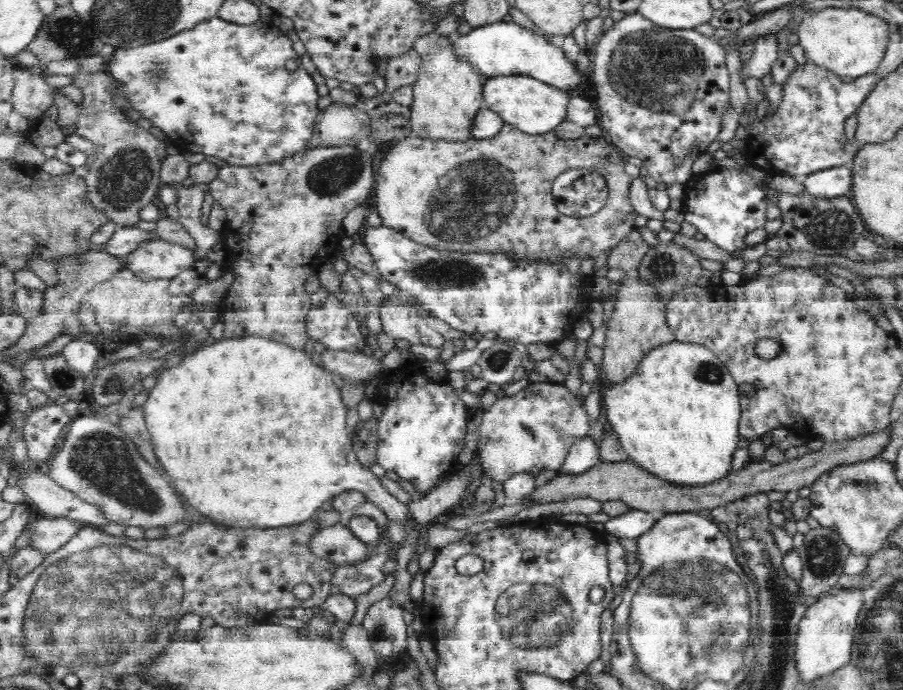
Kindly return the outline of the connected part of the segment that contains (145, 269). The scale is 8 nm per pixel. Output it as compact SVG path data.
M150 240L140 244L123 259L124 269L142 281L174 279L195 262L191 248L164 240Z

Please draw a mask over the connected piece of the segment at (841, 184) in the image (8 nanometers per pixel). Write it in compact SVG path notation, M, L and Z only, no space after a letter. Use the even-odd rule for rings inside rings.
M838 165L806 175L802 181L806 192L823 199L845 197L852 186L849 165Z

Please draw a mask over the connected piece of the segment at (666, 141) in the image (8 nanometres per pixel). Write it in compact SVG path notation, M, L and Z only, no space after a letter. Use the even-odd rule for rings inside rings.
M638 12L627 14L622 20L614 22L607 29L604 28L602 36L598 42L591 48L592 66L590 73L596 86L598 112L600 112L599 126L603 133L610 136L610 144L614 145L626 157L636 156L642 160L644 168L649 172L649 175L660 185L667 186L670 184L687 184L692 178L692 169L694 161L706 151L712 142L718 140L720 130L722 130L722 118L726 114L728 102L730 102L730 74L726 69L727 52L724 51L718 41L712 40L708 35L699 33L696 29L669 29L660 27L658 24L651 23L644 16L640 16Z

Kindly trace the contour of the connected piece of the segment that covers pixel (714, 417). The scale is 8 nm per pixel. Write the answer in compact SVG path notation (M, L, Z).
M670 342L664 347L654 348L633 374L632 378L626 379L624 383L612 383L601 396L604 402L603 410L606 410L606 418L610 422L613 432L619 438L623 449L628 453L631 462L638 462L638 466L646 469L652 475L666 480L668 483L677 483L683 487L701 487L708 483L716 483L730 472L732 454L736 450L739 440L739 428L741 420L741 396L738 392L738 384L732 378L725 363L720 361L714 352L698 344Z

